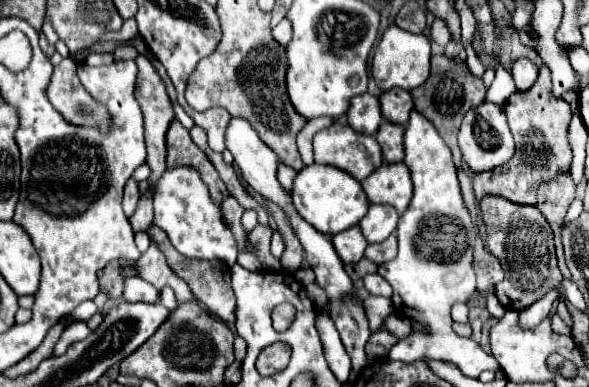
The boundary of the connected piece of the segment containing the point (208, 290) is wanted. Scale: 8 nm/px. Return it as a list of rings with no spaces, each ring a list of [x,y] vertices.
[[[152,225],[152,229],[150,229],[150,237],[158,243],[160,251],[166,255],[166,261],[168,261],[170,269],[172,269],[180,279],[184,279],[184,281],[188,283],[188,287],[190,287],[192,295],[196,297],[196,301],[202,303],[214,317],[222,319],[222,321],[228,323],[228,325],[234,325],[234,321],[236,321],[236,297],[234,297],[232,287],[230,287],[230,277],[226,277],[226,267],[212,267],[212,265],[224,265],[224,263],[218,263],[218,261],[192,261],[192,259],[180,255],[180,253],[172,247],[172,243],[168,241],[166,233],[160,231],[160,229],[154,227],[154,225]]]

